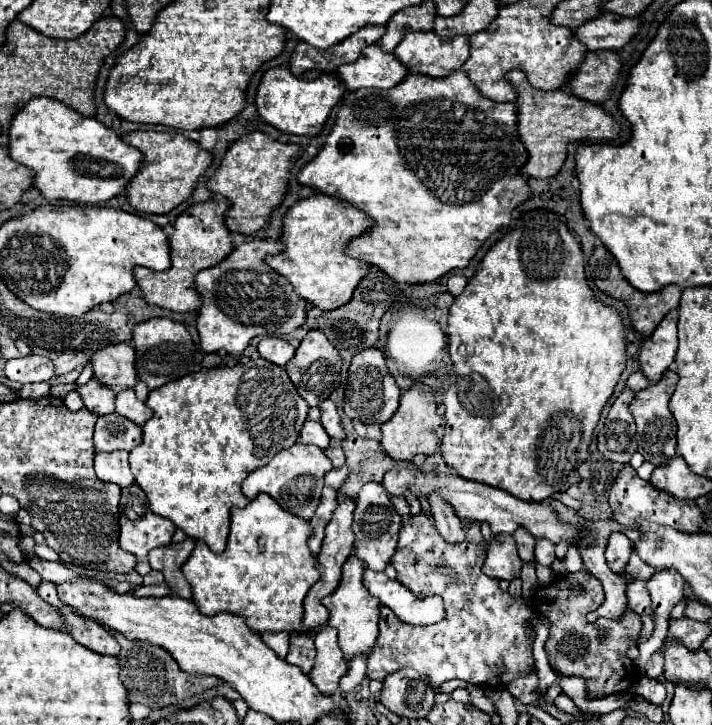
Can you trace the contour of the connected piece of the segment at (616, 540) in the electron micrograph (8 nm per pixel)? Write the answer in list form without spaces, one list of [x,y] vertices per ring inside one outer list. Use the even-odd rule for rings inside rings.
[[[615,532],[615,534],[609,536],[609,544],[607,544],[607,564],[609,564],[609,568],[615,574],[625,576],[625,566],[629,562],[631,548],[633,548],[633,542],[625,534]]]

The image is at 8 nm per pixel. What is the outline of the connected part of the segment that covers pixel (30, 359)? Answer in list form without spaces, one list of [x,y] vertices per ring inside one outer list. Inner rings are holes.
[[[25,356],[25,358],[15,358],[7,360],[3,368],[7,380],[27,384],[27,382],[47,382],[53,378],[53,362],[49,358],[39,358],[39,356]]]

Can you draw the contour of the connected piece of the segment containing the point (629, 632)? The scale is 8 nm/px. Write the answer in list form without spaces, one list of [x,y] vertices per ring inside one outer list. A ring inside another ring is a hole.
[[[587,572],[569,574],[563,580],[555,580],[547,588],[537,588],[531,598],[531,606],[545,618],[551,620],[551,634],[545,644],[549,654],[549,664],[563,676],[581,676],[589,684],[589,698],[605,698],[609,694],[617,694],[627,690],[633,682],[639,680],[637,668],[627,658],[627,650],[637,644],[641,632],[641,618],[635,612],[627,612],[621,620],[603,620],[603,632],[607,632],[605,640],[599,640],[601,628],[587,622],[587,614],[595,612],[603,604],[603,586],[599,580],[589,576]],[[571,584],[581,584],[585,588],[583,594],[573,594],[569,590]]]

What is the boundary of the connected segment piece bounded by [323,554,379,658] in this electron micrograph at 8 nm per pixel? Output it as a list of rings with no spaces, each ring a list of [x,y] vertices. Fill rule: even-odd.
[[[351,554],[343,566],[343,578],[339,588],[323,600],[323,604],[329,610],[329,626],[337,628],[339,646],[347,658],[353,658],[357,654],[369,654],[379,634],[379,628],[377,628],[379,602],[375,602],[375,596],[371,596],[369,590],[363,586],[363,572],[365,572],[363,562],[355,554]]]

